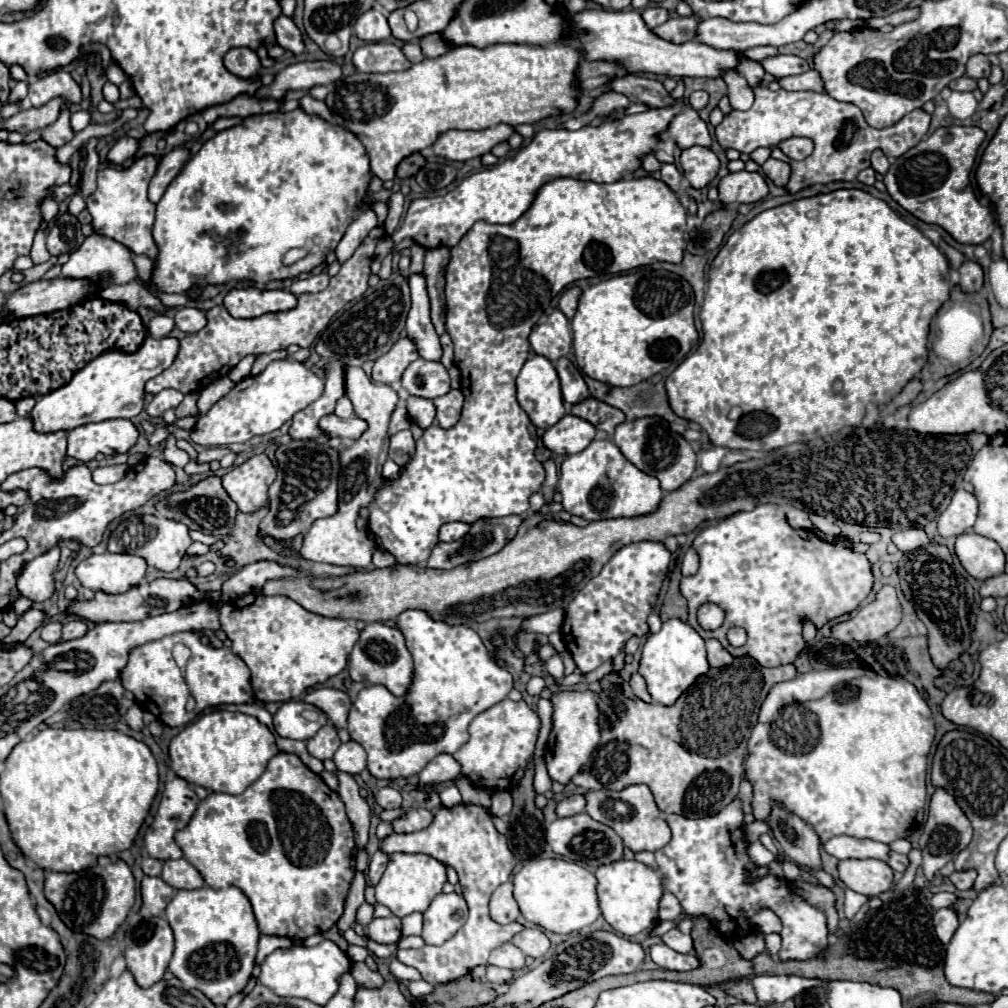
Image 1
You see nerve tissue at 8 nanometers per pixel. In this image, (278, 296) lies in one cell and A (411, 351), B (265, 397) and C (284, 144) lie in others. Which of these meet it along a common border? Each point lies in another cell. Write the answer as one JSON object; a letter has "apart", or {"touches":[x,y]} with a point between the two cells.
{"A":"apart","B":"apart","C":{"touches":[249,285]}}

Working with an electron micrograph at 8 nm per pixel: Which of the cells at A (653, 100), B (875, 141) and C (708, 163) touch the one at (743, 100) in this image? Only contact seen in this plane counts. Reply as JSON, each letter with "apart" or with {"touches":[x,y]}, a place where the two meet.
{"A":"apart","B":{"touches":[750,107]},"C":"apart"}

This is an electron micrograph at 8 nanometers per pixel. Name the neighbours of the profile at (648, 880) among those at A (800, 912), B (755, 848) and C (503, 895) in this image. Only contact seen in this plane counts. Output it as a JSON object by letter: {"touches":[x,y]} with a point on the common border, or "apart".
{"A":{"touches":[661,877]},"B":"apart","C":"apart"}

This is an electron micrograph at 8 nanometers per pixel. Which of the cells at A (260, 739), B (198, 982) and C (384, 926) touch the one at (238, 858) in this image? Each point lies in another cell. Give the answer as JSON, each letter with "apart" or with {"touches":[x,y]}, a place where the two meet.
{"A":{"touches":[250,783]},"B":{"touches":[247,899]},"C":"apart"}

